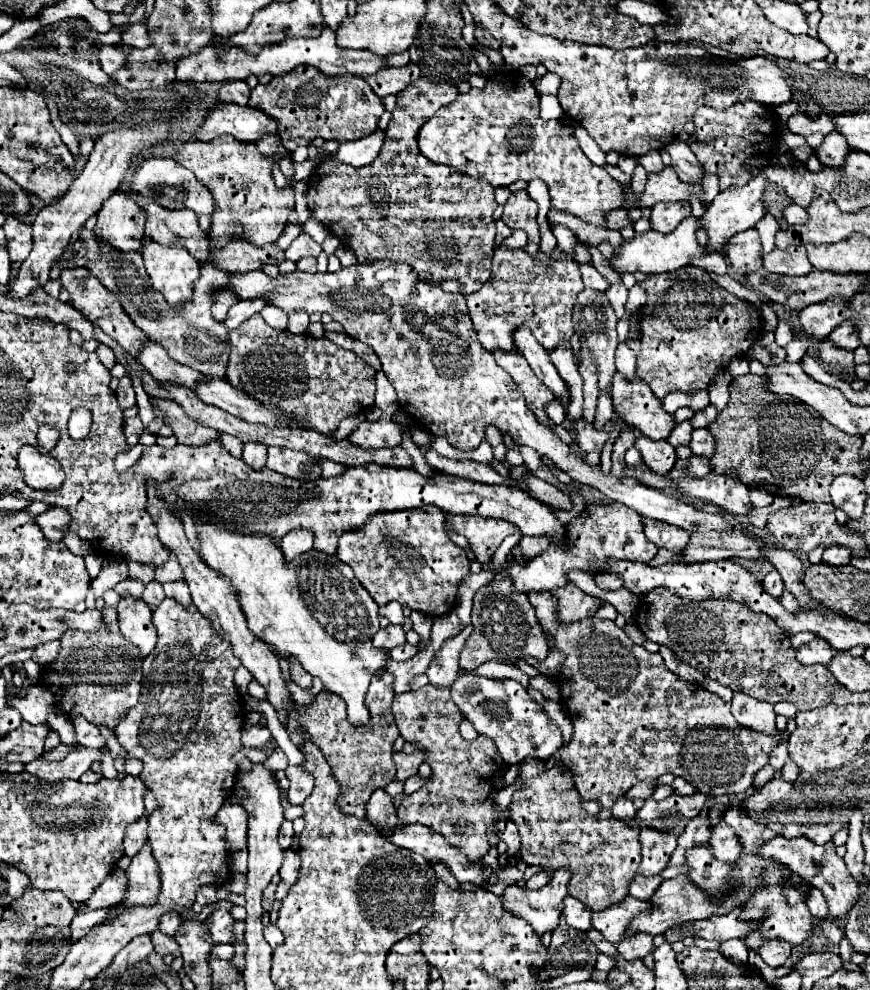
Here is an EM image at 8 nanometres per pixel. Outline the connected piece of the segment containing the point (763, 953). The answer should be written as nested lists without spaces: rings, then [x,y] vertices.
[[[770,940],[770,942],[766,942],[766,944],[758,950],[760,958],[762,958],[770,968],[784,966],[786,960],[788,960],[788,956],[790,956],[790,952],[792,952],[792,946],[790,946],[788,942],[784,942],[784,940]]]

